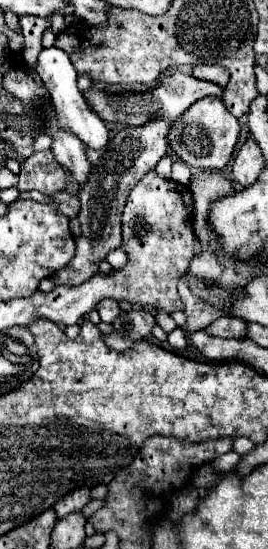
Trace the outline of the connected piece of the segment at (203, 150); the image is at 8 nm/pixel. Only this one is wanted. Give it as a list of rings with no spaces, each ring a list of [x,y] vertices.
[[[206,97],[196,101],[194,107],[190,107],[184,115],[180,115],[180,119],[170,129],[168,137],[170,137],[170,147],[186,165],[212,171],[226,167],[226,163],[230,161],[234,145],[238,141],[238,129],[240,123],[226,109],[224,101],[218,97]]]

